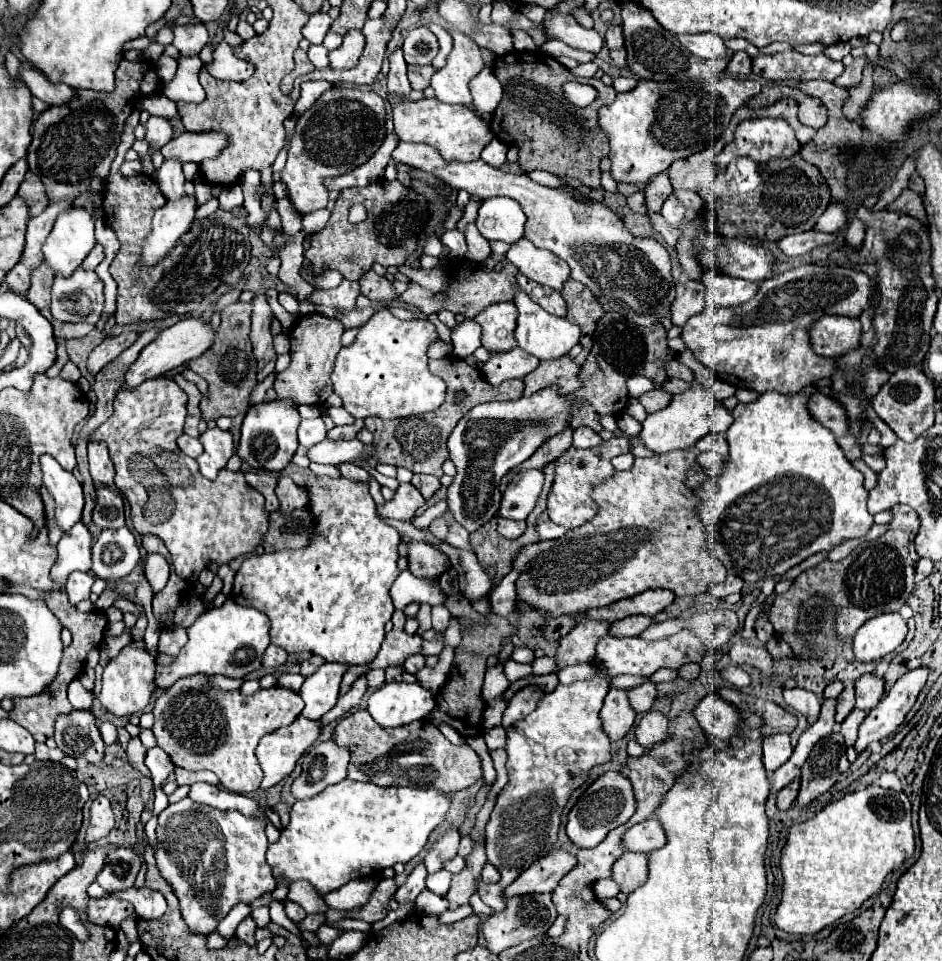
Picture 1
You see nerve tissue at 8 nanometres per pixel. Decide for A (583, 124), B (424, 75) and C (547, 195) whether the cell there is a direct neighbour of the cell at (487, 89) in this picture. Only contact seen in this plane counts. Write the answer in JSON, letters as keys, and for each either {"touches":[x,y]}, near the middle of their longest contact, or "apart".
{"A":{"touches":[502,89]},"B":"apart","C":"apart"}

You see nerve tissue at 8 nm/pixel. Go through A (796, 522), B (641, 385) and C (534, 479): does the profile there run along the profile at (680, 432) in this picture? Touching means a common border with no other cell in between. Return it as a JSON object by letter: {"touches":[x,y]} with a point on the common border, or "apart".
{"A":{"touches":[732,421]},"B":"apart","C":"apart"}

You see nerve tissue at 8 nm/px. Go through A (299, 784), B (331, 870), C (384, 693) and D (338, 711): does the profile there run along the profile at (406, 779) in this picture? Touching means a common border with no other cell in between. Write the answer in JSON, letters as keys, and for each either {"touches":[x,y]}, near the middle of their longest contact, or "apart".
{"A":{"touches":[349,753]},"B":{"touches":[397,785]},"C":{"touches":[391,727]},"D":{"touches":[345,714]}}

